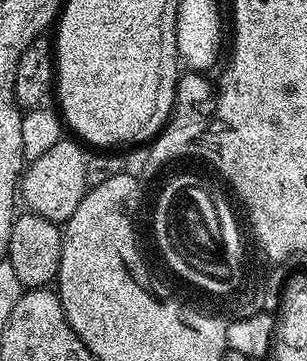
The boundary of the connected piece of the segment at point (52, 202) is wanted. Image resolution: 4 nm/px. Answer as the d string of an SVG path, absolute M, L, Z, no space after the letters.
M65 137L53 145L44 156L31 160L25 166L22 176L22 203L29 212L41 215L58 224L65 224L78 209L82 197L88 192L86 173L88 172L89 156L84 155L85 148L75 138Z

